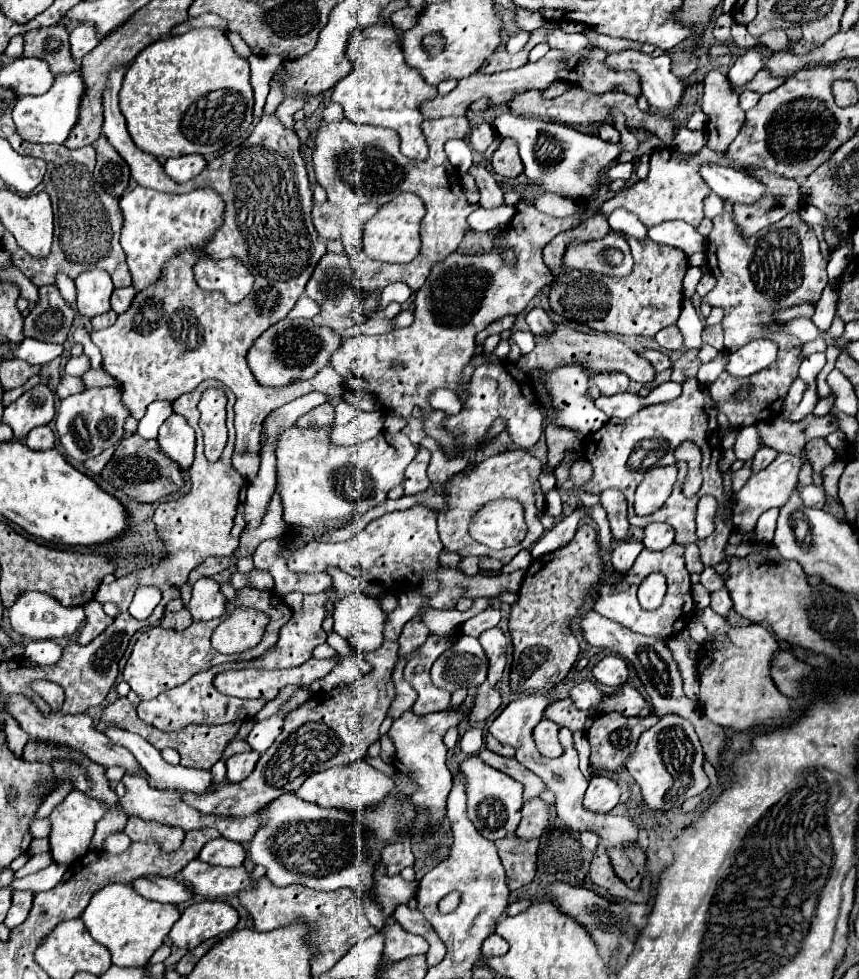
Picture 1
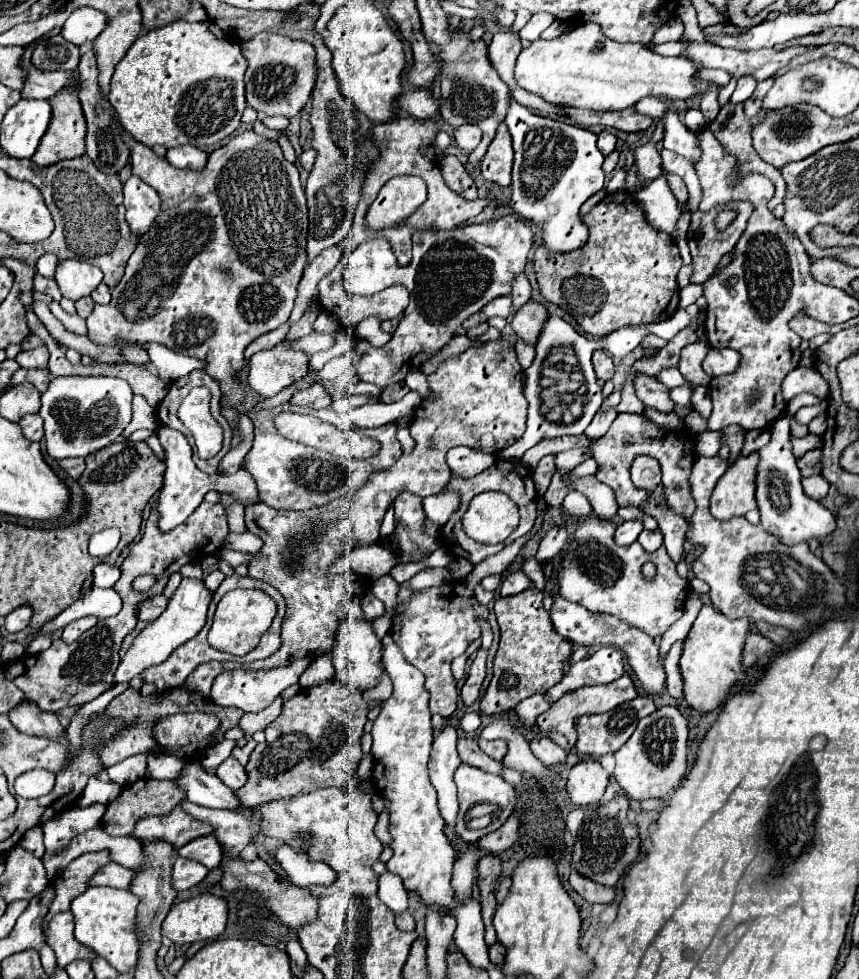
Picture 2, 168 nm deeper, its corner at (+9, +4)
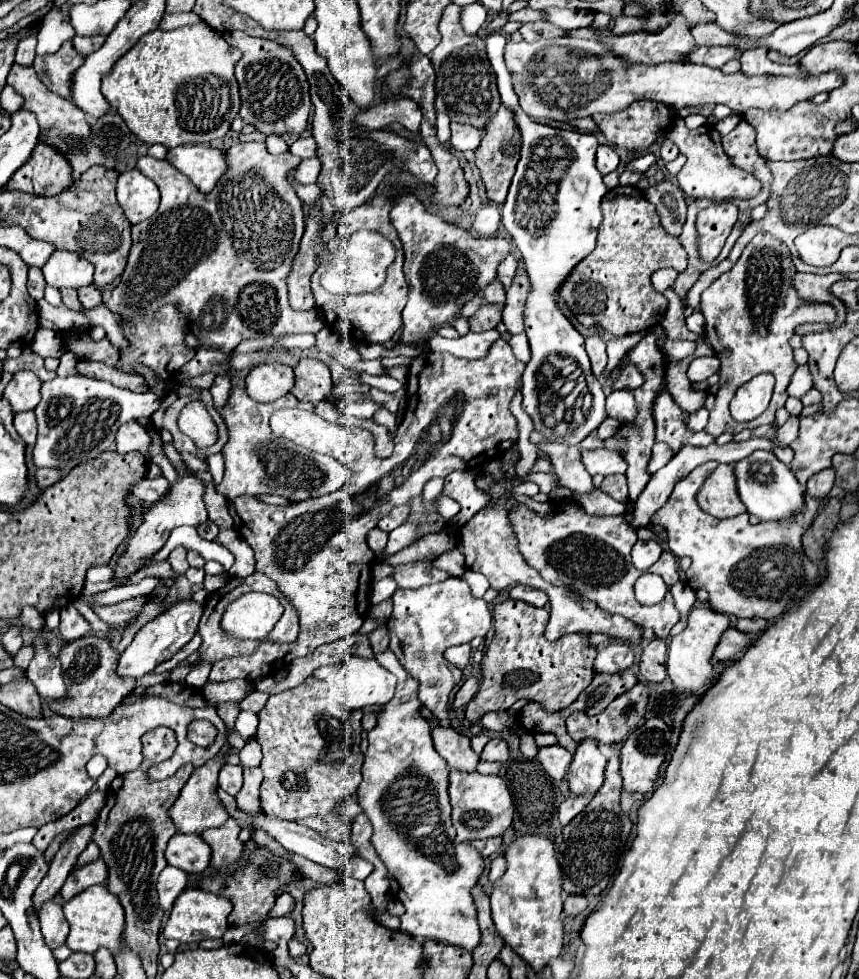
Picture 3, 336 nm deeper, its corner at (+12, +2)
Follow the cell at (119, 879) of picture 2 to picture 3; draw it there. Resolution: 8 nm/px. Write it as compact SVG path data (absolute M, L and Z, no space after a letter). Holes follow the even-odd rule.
M98 859L92 865L84 865L80 869L74 869L68 875L64 887L60 889L60 897L64 901L68 901L76 893L80 893L80 891L84 891L84 889L88 889L92 885L102 885L106 881L108 881L108 865L102 859Z

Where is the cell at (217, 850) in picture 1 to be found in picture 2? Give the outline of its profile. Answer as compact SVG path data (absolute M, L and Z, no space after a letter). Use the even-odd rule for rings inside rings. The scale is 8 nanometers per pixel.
M213 835L199 837L199 839L183 845L183 849L179 849L177 855L185 857L185 859L199 861L201 865L209 867L209 871L211 871L221 863L221 845Z

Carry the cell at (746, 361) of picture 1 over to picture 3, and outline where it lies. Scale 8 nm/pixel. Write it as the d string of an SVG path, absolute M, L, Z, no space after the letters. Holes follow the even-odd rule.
M716 355L696 357L688 367L688 379L690 381L704 381L710 375L714 375L718 369L720 369L720 359Z

